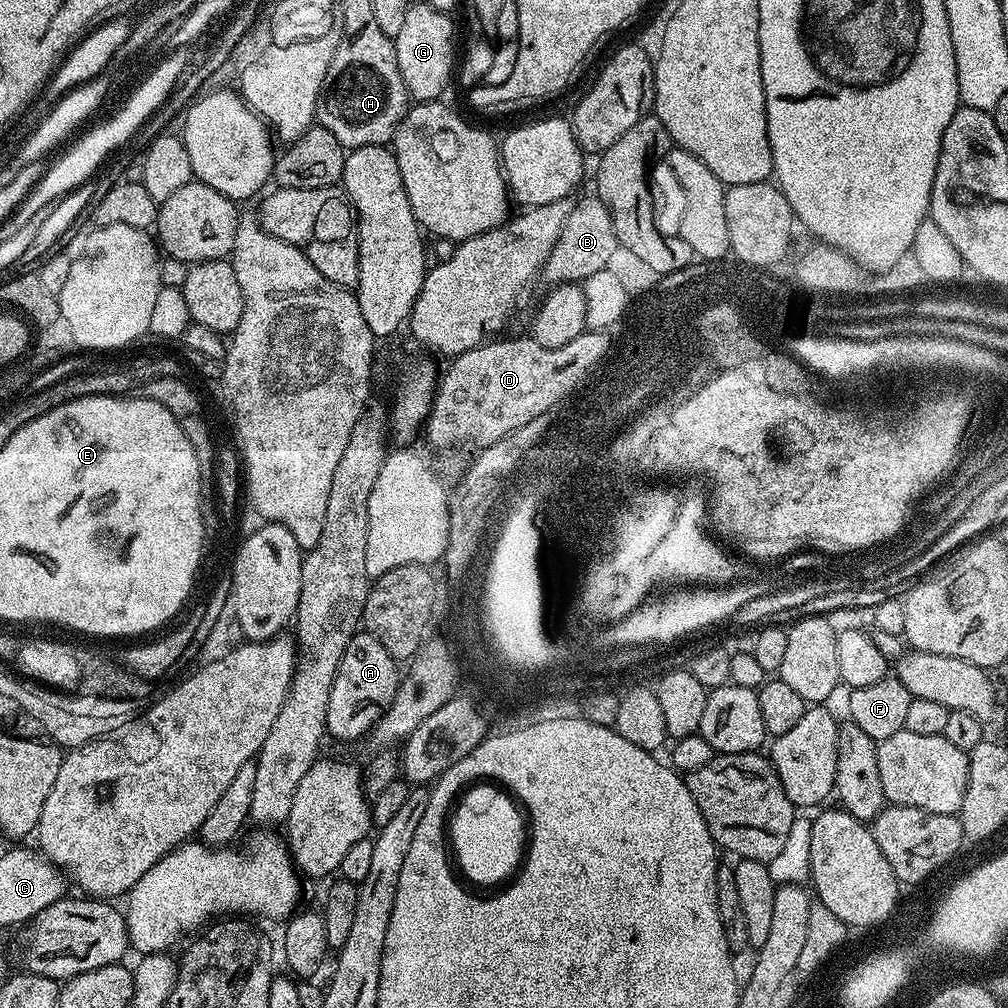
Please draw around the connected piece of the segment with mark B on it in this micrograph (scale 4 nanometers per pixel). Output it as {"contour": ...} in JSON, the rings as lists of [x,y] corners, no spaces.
{"contour":[[[589,194],[583,201],[577,203],[570,214],[550,258],[544,264],[543,279],[549,280],[549,285],[571,284],[585,282],[598,271],[607,269],[611,260],[618,253],[618,241],[614,222],[610,218],[610,210],[595,194]]]}

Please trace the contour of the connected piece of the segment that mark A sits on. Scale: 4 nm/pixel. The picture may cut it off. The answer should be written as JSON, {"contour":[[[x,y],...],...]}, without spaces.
{"contour":[[[363,630],[357,631],[346,646],[342,654],[342,662],[334,674],[334,682],[330,690],[330,706],[326,710],[327,735],[333,736],[336,740],[356,740],[359,736],[367,737],[378,721],[384,717],[384,711],[392,705],[396,691],[400,689],[402,676],[401,673],[396,673],[396,668],[398,668],[398,662],[389,654],[386,646],[378,642],[378,638],[374,638]]]}

